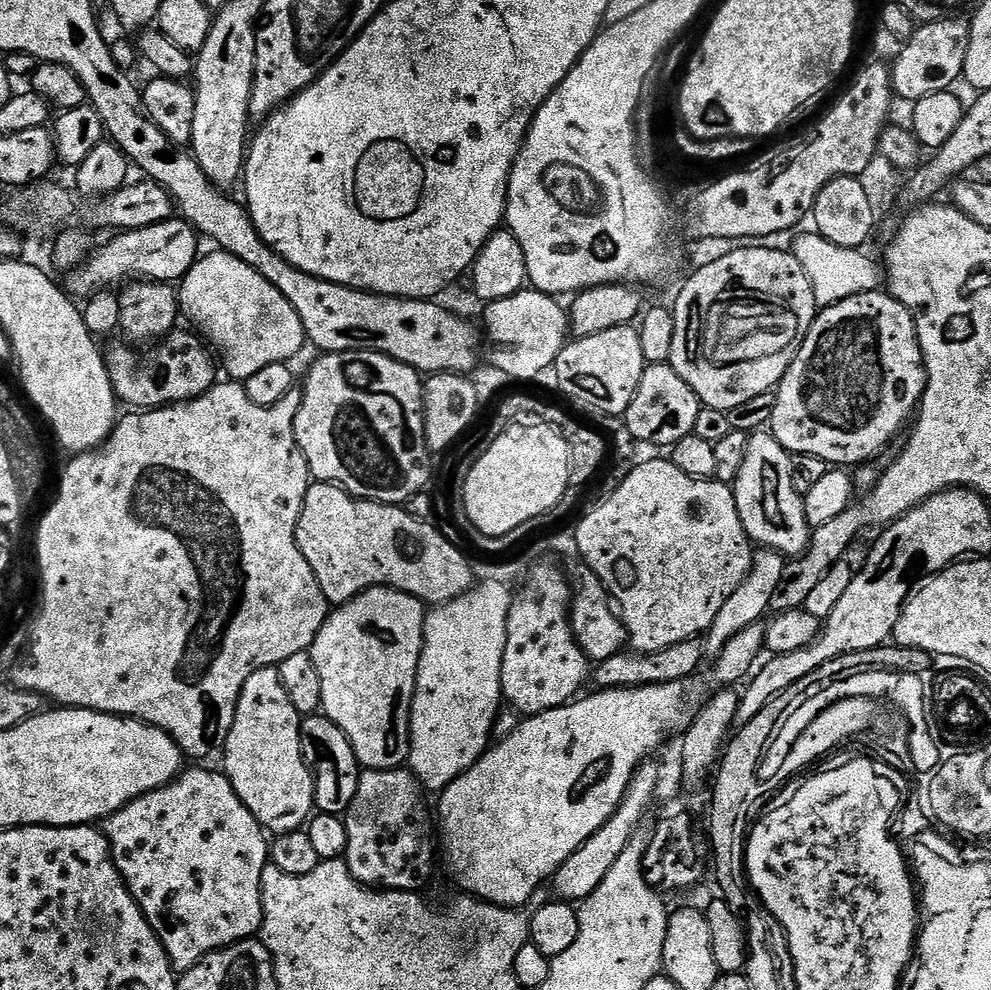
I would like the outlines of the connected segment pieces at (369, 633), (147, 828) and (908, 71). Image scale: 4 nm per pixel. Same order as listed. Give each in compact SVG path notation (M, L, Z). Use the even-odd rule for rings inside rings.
M367 588L362 594L358 594L350 602L339 605L335 610L329 611L328 618L316 641L312 643L311 653L314 666L318 666L318 678L322 678L322 712L328 719L333 720L346 734L350 746L356 755L356 761L360 763L361 769L369 768L398 768L408 758L408 735L410 734L410 722L412 721L412 695L416 689L416 675L418 674L418 662L424 645L424 617L426 605L424 601L414 598L405 592L399 592L396 588Z
M192 768L189 772L188 769L181 771L175 780L171 780L170 783L164 784L160 788L155 788L153 792L147 792L134 798L126 806L119 808L113 816L107 817L103 821L102 831L112 851L114 866L126 882L128 893L138 902L142 914L148 919L154 934L162 942L173 972L186 973L206 954L217 952L219 948L225 948L231 944L237 944L240 940L253 939L261 931L264 923L264 903L260 893L260 883L265 868L270 864L270 844L266 839L264 829L254 818L254 814L250 814L250 810L246 810L246 806L238 798L234 786L223 771L211 772L208 768Z
M941 18L932 23L921 23L913 31L909 40L899 45L900 53L896 61L891 61L892 90L909 102L926 98L930 94L947 92L964 74L964 59L968 49L968 30L970 24L965 20L948 20Z

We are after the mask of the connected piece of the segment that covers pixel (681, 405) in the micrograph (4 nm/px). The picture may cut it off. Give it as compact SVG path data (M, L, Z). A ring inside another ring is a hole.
M671 363L647 365L642 374L642 382L630 402L628 411L622 417L622 423L636 440L644 444L677 444L682 438L694 433L694 422L698 422L701 410L698 394L678 378Z

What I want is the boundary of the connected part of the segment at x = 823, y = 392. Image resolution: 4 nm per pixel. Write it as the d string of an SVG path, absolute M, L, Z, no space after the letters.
M884 290L858 293L856 296L848 297L844 301L839 301L828 308L820 308L817 311L816 321L812 323L810 330L805 334L804 340L800 343L800 348L796 352L796 356L790 362L786 374L780 379L779 385L775 389L772 415L770 417L770 431L772 437L789 454L822 458L830 466L848 466L844 464L856 464L855 466L860 466L865 462L871 461L868 459L886 447L899 434L900 427L908 420L908 415L910 415L910 420L913 413L917 411L918 405L926 391L927 382L928 371L924 369L924 355L916 337L916 321L913 320L908 308L902 306L902 302L898 302L891 294Z

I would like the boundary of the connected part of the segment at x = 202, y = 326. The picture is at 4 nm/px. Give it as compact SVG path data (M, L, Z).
M212 250L209 256L201 255L192 265L192 269L184 275L184 279L179 281L178 295L183 319L188 319L193 324L191 327L207 341L211 351L218 357L223 371L225 368L232 375L229 377L233 381L249 380L265 366L288 364L306 348L304 327L294 306L290 306L284 295L270 282L266 282L266 278L262 278L258 270L246 266L246 262L231 256L229 252Z

